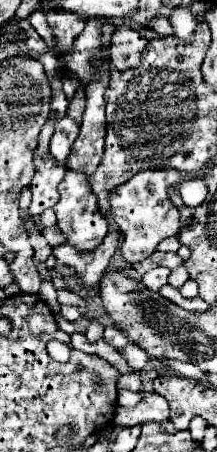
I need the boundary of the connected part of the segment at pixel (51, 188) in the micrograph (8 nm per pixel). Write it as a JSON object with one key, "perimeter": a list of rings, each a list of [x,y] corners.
{"perimeter":[[[35,154],[35,168],[37,172],[31,182],[33,200],[29,206],[29,214],[39,218],[43,210],[57,204],[57,198],[59,198],[57,186],[63,180],[67,168],[61,166],[53,156],[37,156],[37,154]]]}

